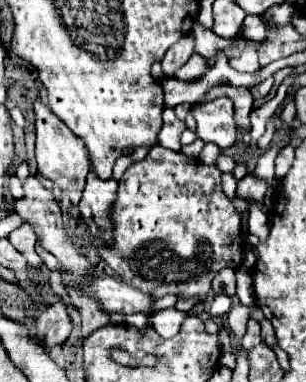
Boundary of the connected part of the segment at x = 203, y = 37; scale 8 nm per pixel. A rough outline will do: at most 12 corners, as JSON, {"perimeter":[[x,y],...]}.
{"perimeter":[[195,22],[195,50],[215,64],[217,50],[231,46]]}

